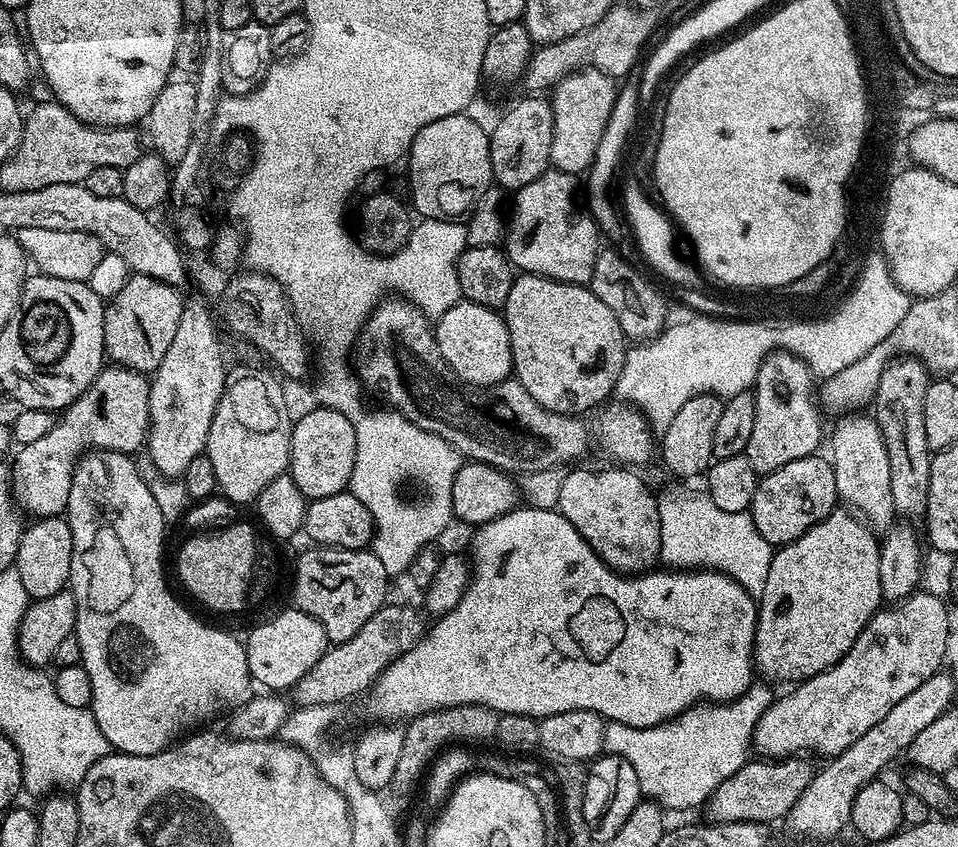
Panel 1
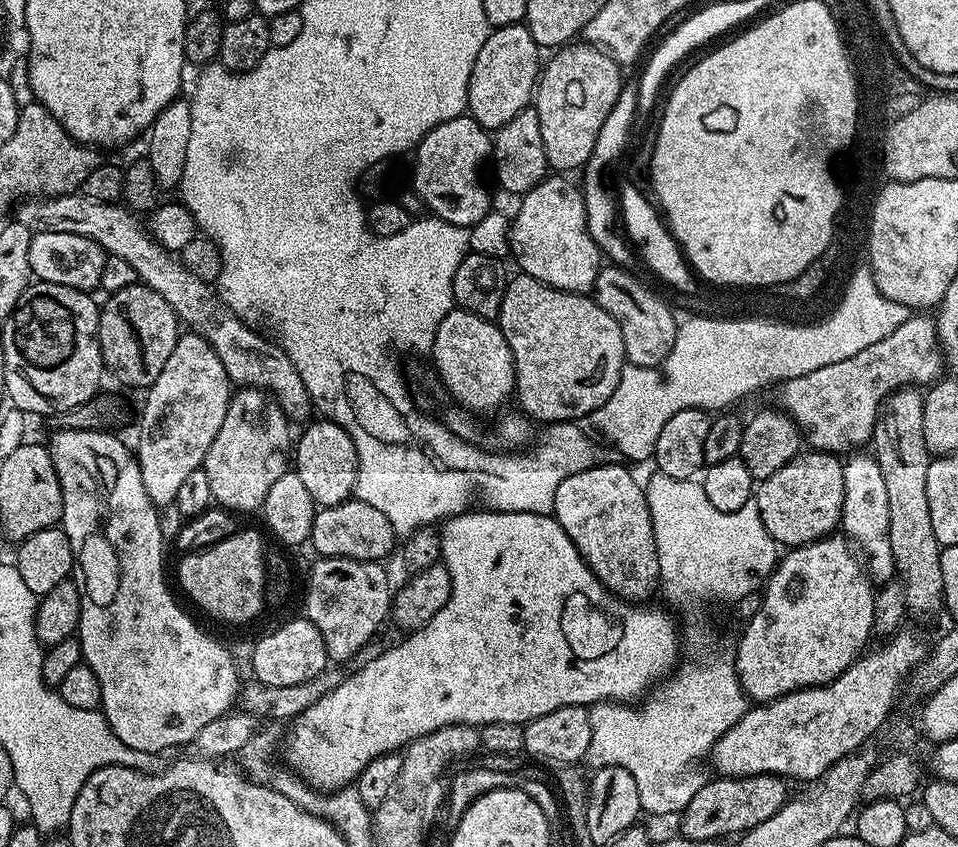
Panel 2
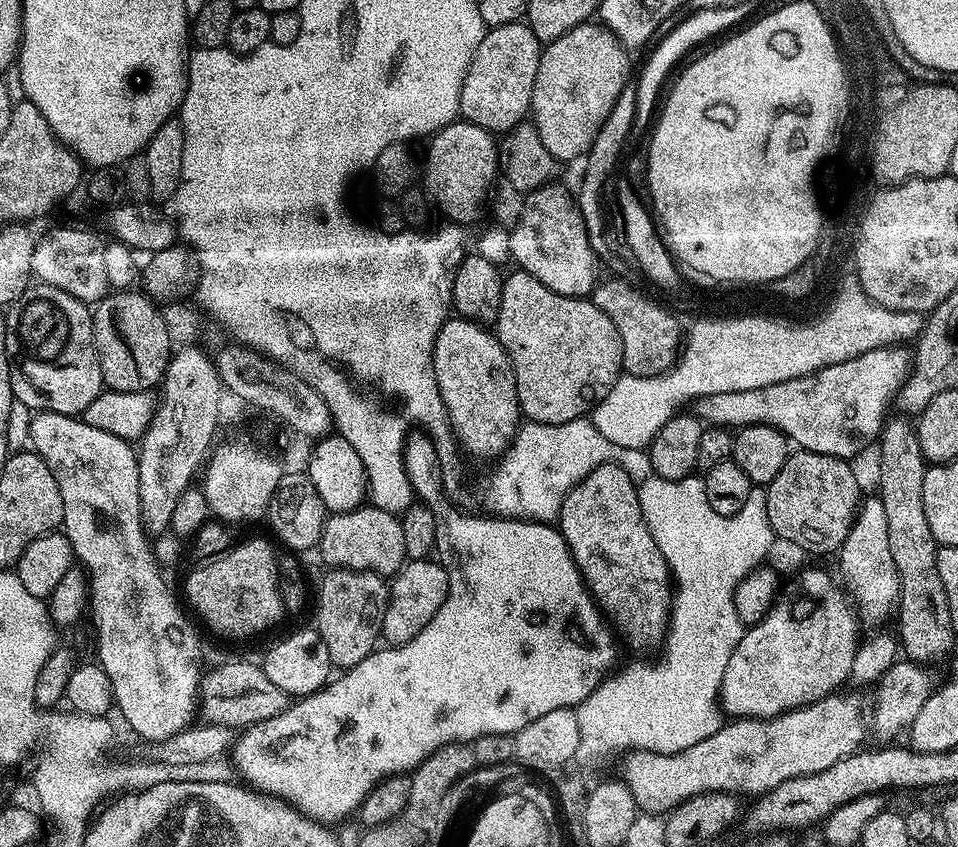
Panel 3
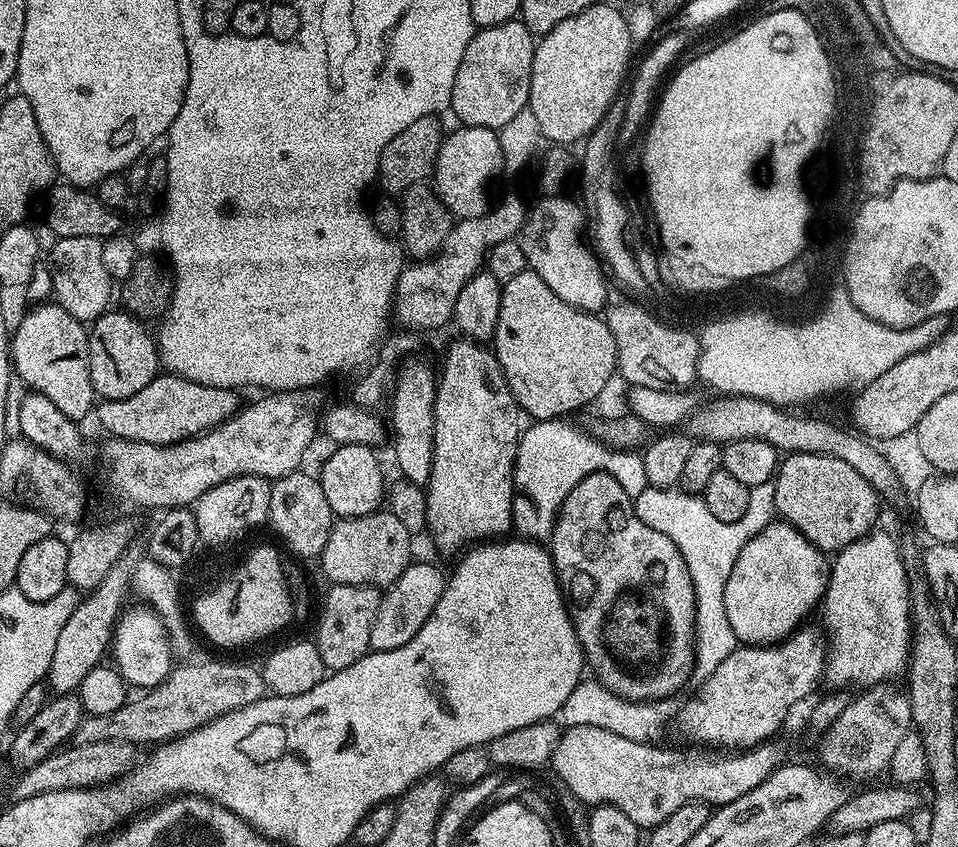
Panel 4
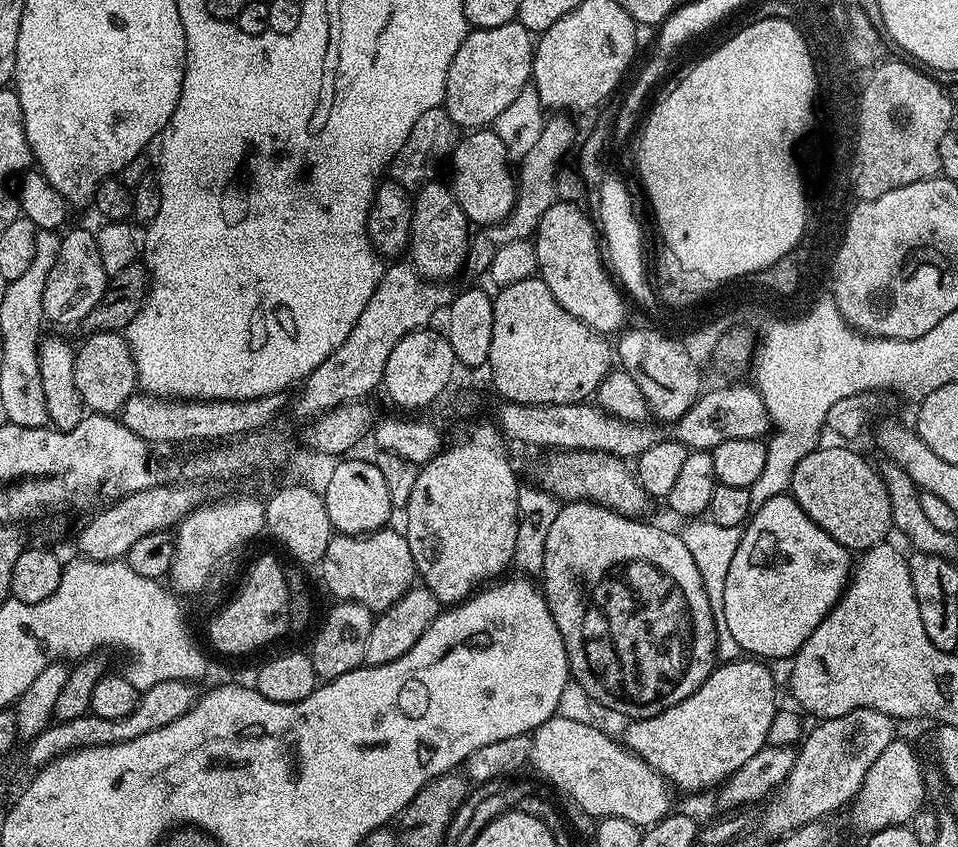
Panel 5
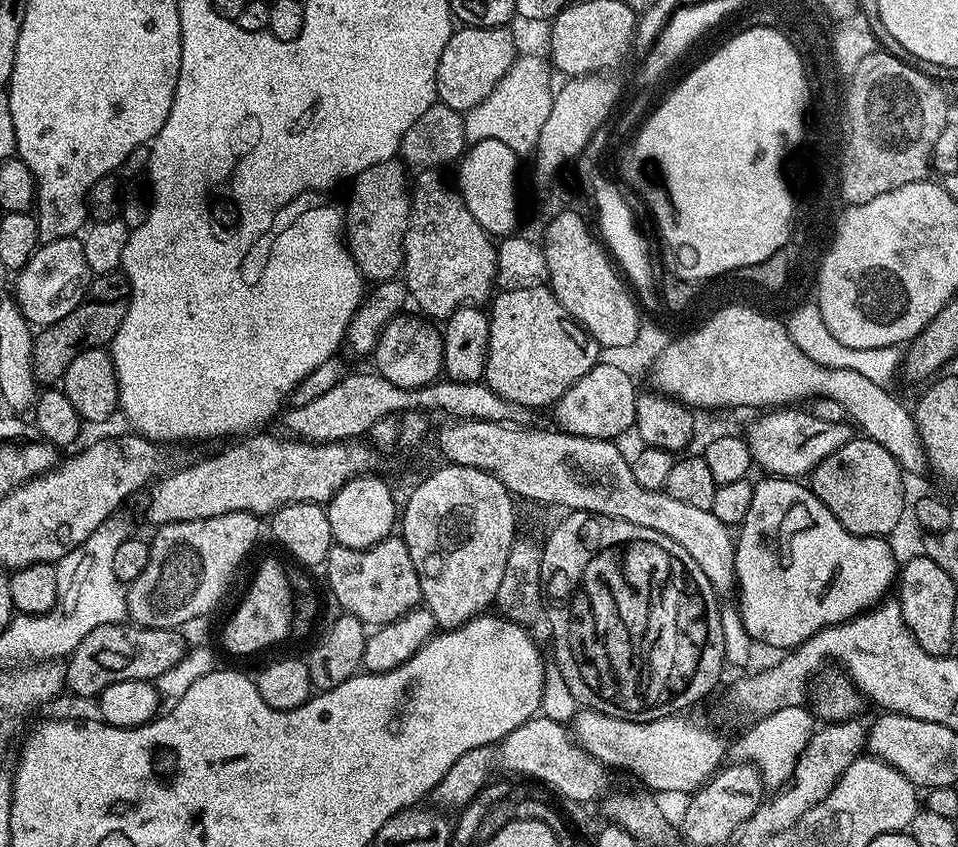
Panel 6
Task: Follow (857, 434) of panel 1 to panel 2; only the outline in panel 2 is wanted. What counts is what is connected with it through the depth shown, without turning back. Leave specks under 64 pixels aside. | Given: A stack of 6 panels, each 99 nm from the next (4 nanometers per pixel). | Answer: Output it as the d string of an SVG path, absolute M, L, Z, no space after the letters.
M852 454L843 461L844 509L840 522L847 539L854 542L862 553L862 563L869 577L876 582L888 582L897 571L894 550L890 550L890 506L886 502L886 482L875 455L860 455L864 454Z

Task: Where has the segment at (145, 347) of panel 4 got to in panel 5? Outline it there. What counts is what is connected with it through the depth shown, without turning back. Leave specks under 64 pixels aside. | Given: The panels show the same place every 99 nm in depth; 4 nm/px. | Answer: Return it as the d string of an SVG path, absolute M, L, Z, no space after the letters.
M96 330L81 348L75 349L74 386L82 394L85 409L92 414L116 414L137 391L136 363L127 339L116 330Z

